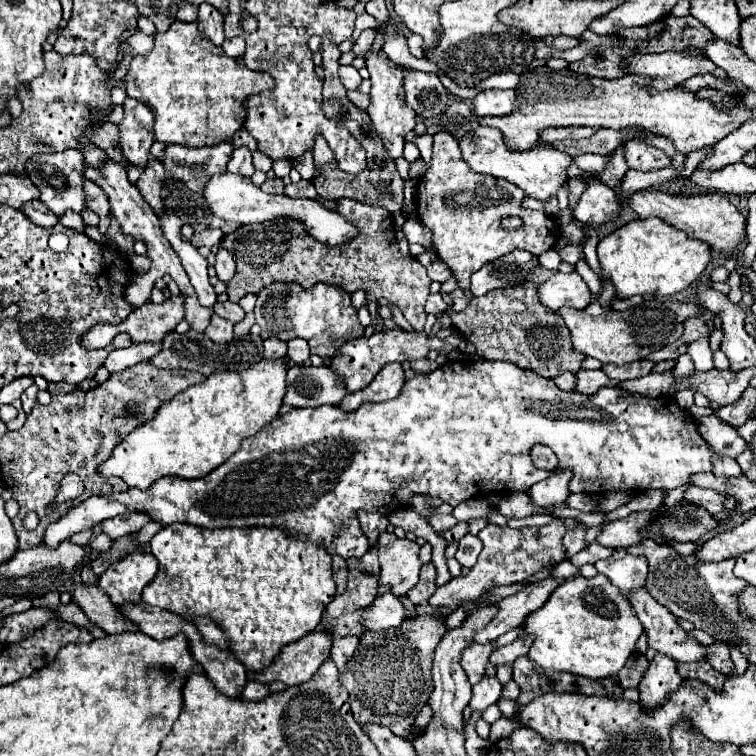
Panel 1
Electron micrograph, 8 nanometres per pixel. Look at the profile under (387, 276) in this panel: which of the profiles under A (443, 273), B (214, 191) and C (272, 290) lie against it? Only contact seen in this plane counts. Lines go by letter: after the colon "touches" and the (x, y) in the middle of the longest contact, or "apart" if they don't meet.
A: touches (428, 274)
B: touches (308, 233)
C: touches (305, 287)

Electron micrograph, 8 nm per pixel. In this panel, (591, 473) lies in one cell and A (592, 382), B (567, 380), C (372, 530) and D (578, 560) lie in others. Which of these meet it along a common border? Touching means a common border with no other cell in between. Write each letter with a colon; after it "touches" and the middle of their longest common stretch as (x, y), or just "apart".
A: touches (597, 391)
B: touches (561, 387)
C: touches (360, 524)
D: apart

